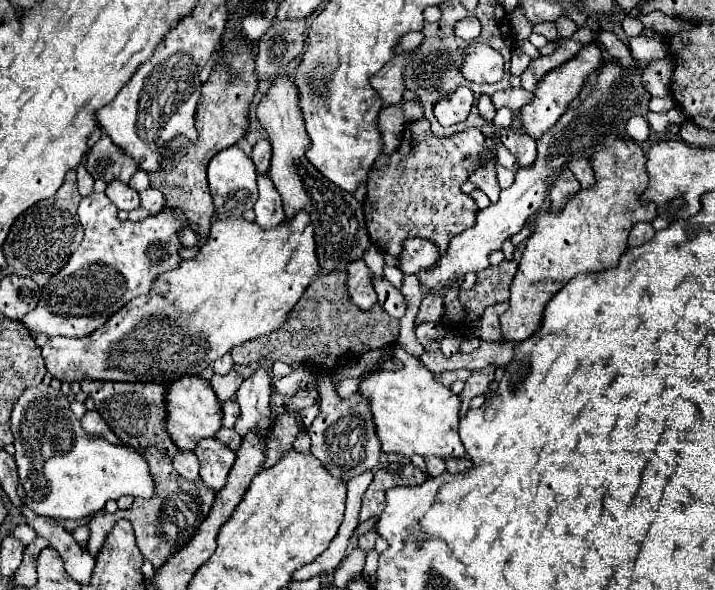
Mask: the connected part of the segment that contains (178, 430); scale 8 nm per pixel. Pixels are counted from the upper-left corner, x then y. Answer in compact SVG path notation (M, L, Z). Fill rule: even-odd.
M184 376L176 382L170 382L164 400L166 400L166 408L168 408L166 428L168 428L168 434L172 436L172 442L180 450L196 448L198 440L212 438L222 426L222 420L220 420L222 418L222 410L220 410L222 404L214 396L210 382L200 376Z

